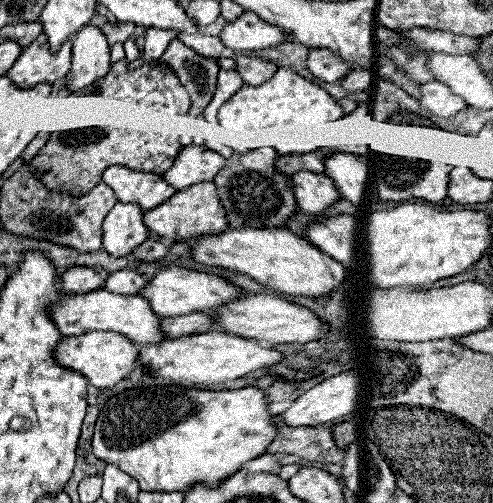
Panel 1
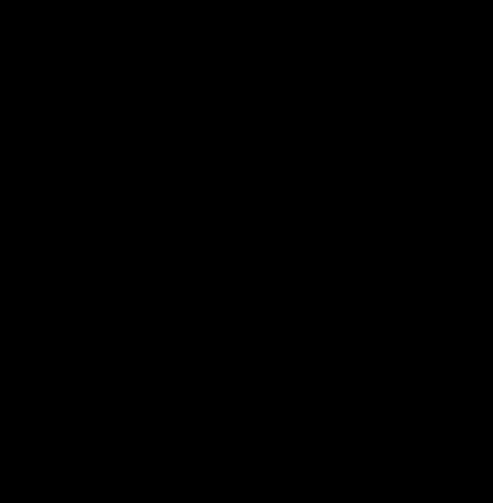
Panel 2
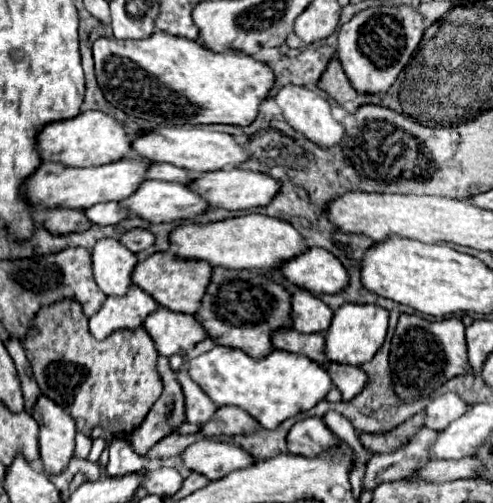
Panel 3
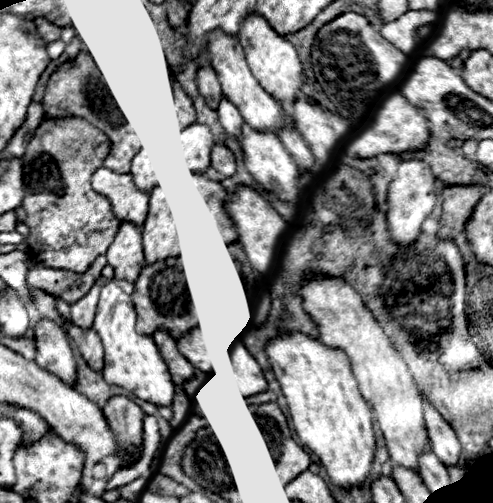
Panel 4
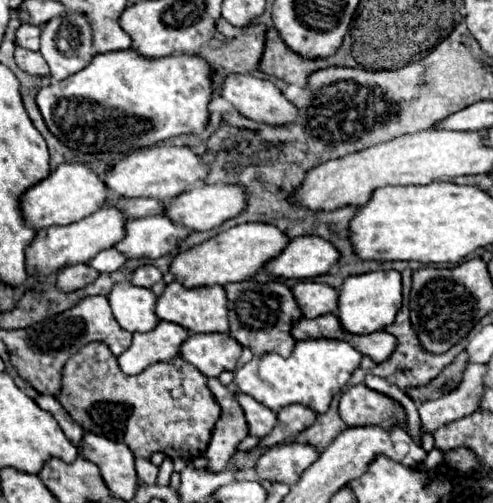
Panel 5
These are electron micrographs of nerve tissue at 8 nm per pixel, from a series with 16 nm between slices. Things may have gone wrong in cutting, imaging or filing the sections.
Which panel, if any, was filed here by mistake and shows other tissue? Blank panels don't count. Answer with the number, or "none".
none

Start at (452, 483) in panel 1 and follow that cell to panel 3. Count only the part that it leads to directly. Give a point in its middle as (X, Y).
(461, 63)

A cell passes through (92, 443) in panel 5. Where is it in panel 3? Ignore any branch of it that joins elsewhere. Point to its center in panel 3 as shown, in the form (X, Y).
(56, 441)

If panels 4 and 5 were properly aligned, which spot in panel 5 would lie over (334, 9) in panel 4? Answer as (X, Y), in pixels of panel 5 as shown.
(33, 110)

